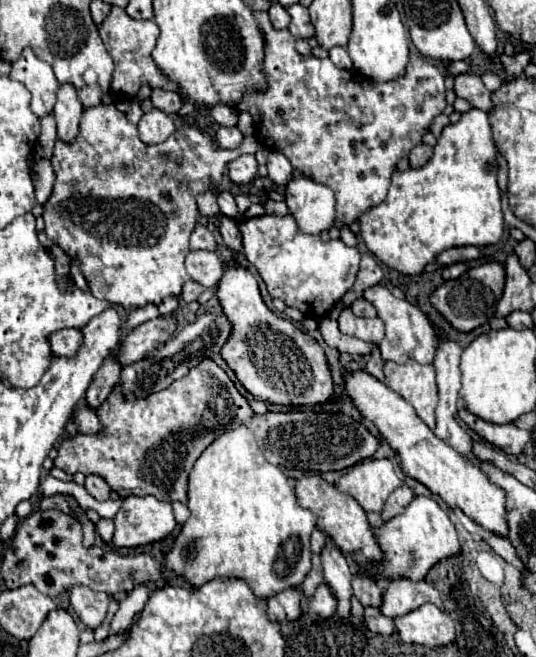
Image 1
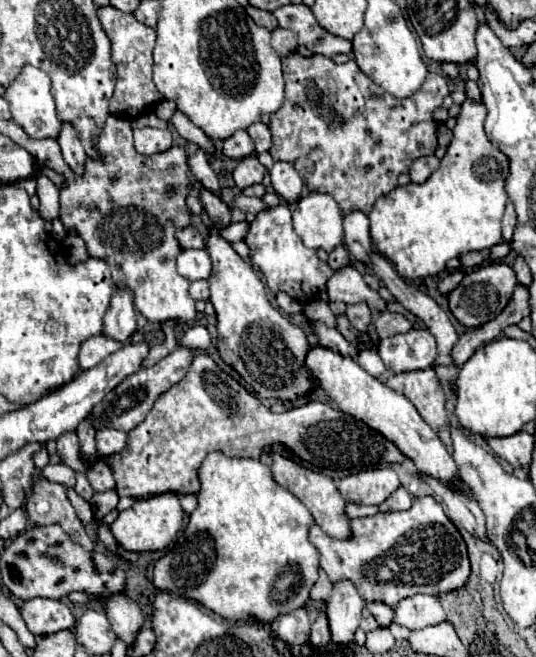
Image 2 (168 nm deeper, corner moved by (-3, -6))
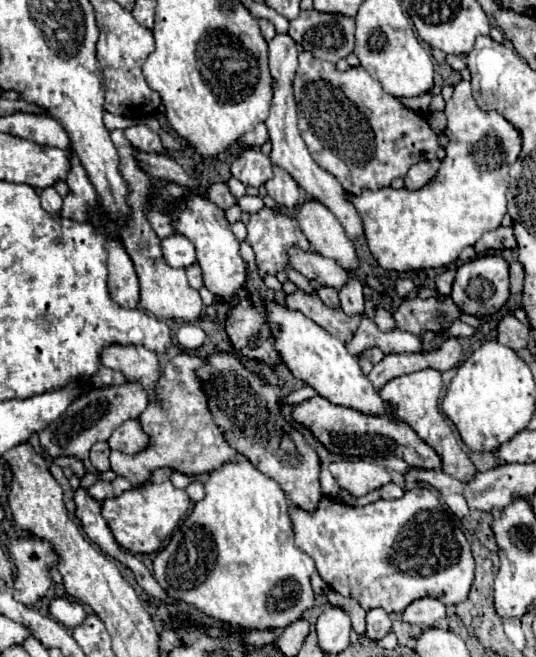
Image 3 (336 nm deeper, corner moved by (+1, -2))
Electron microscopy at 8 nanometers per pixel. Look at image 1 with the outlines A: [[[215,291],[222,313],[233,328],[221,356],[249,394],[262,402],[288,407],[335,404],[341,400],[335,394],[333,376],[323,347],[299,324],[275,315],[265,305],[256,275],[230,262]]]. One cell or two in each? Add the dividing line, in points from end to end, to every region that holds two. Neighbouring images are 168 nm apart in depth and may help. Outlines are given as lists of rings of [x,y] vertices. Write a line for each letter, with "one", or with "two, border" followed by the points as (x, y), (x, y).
A: one

